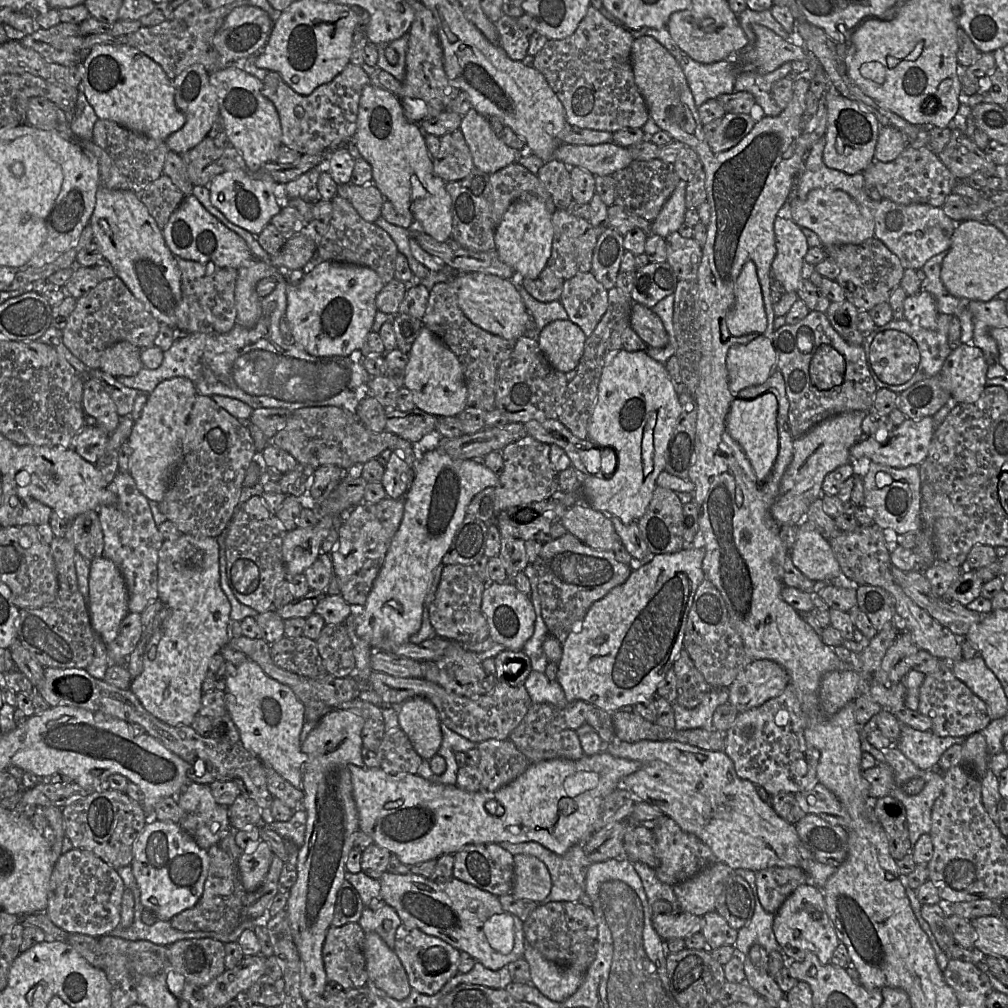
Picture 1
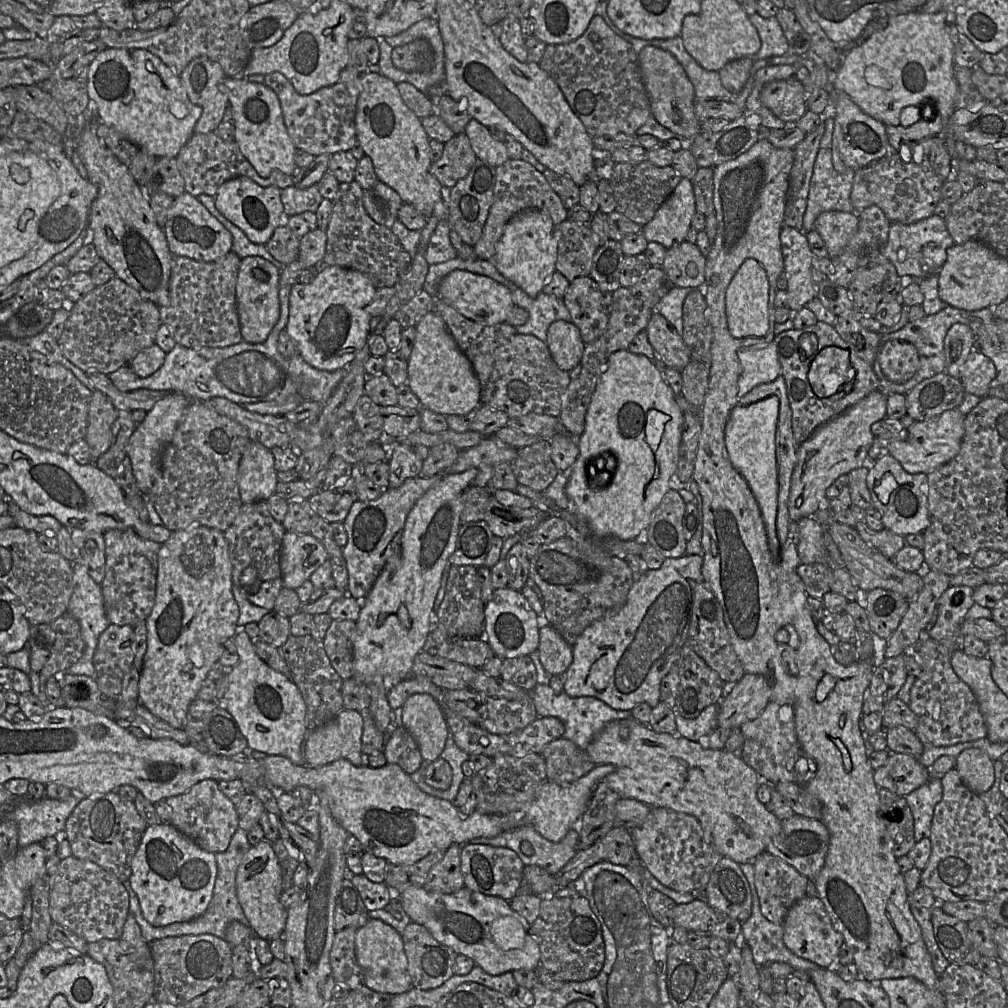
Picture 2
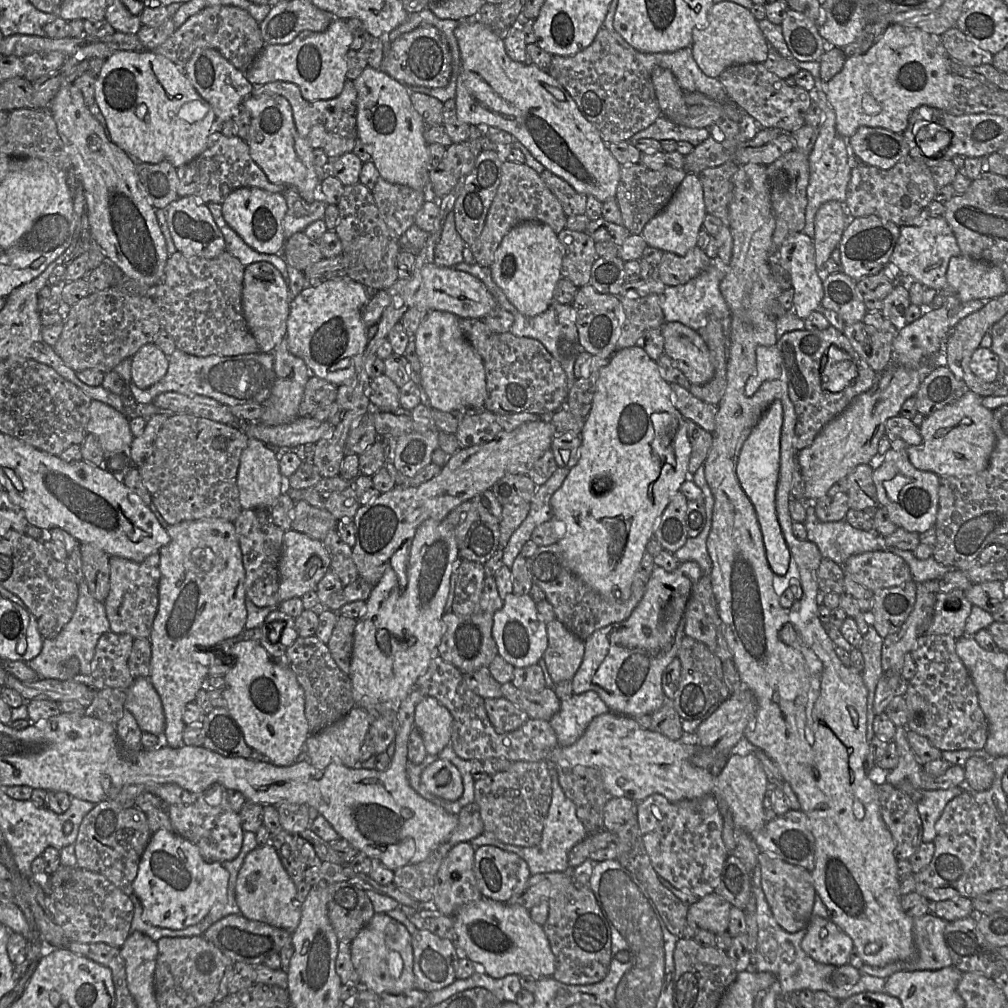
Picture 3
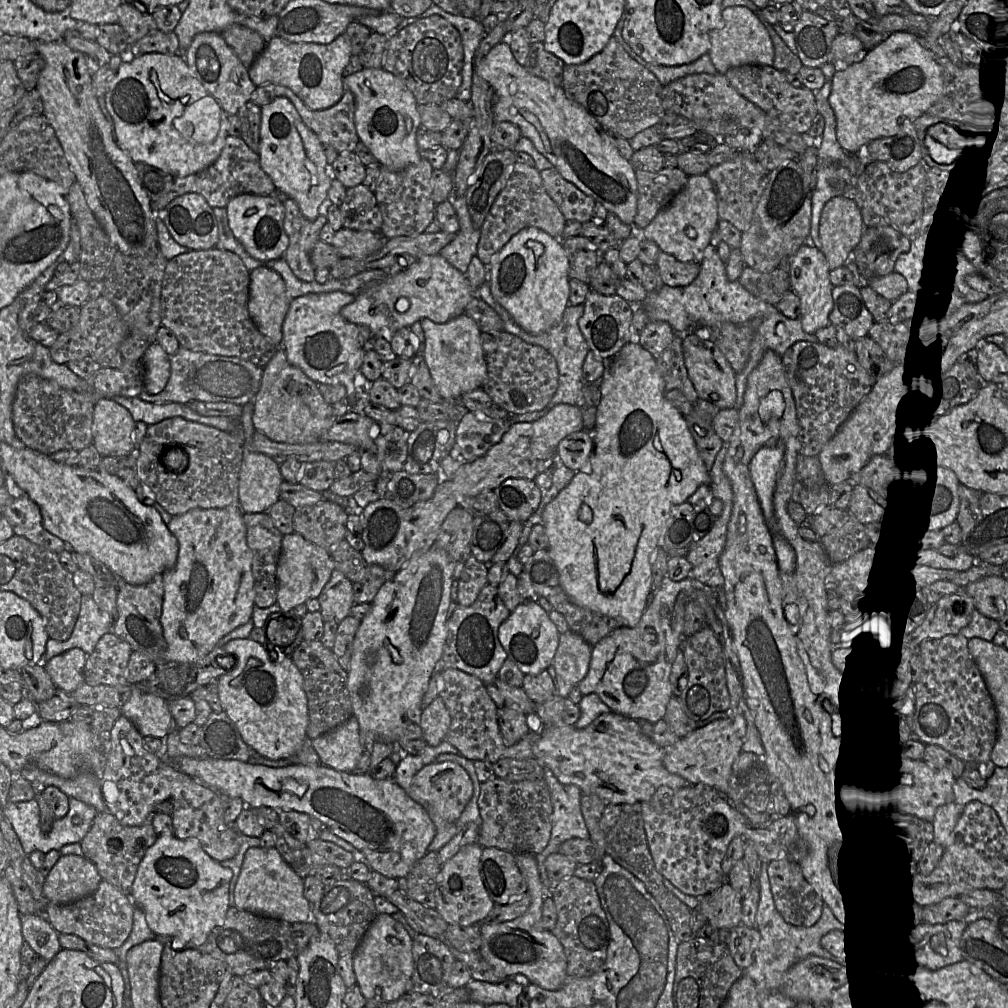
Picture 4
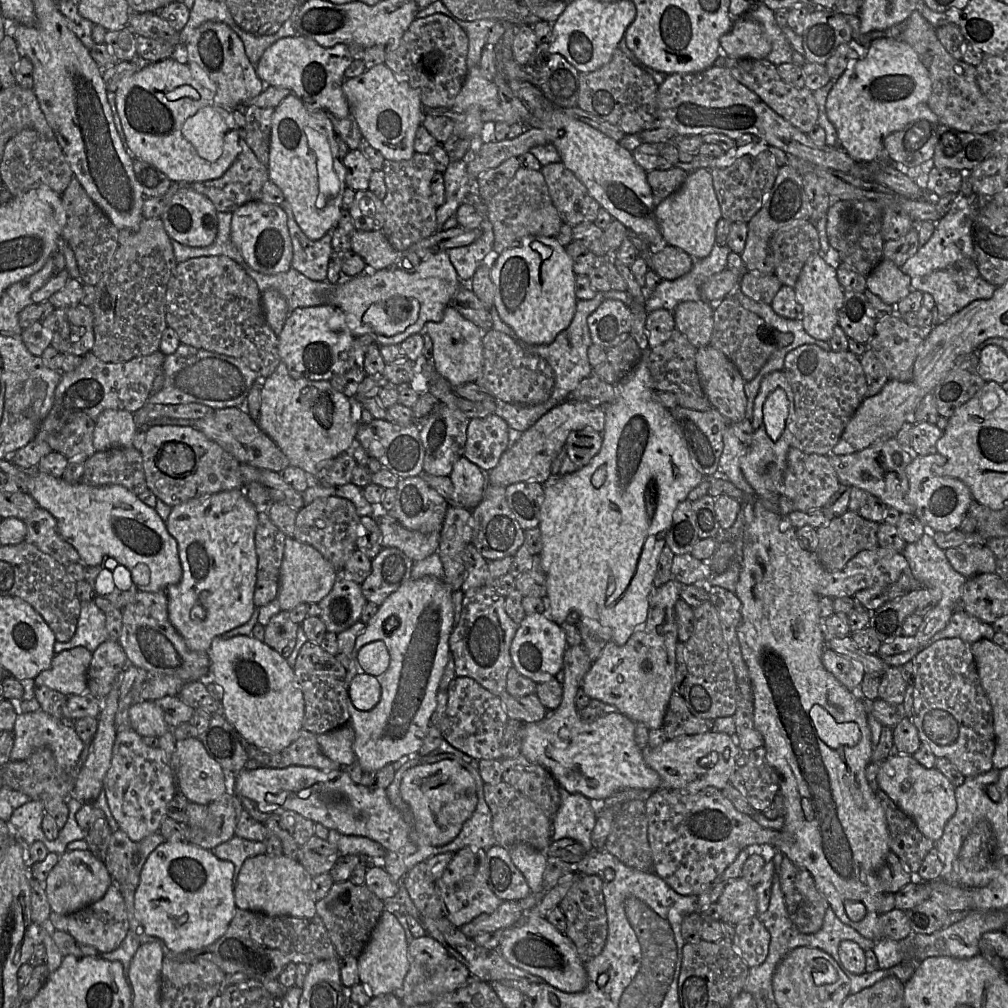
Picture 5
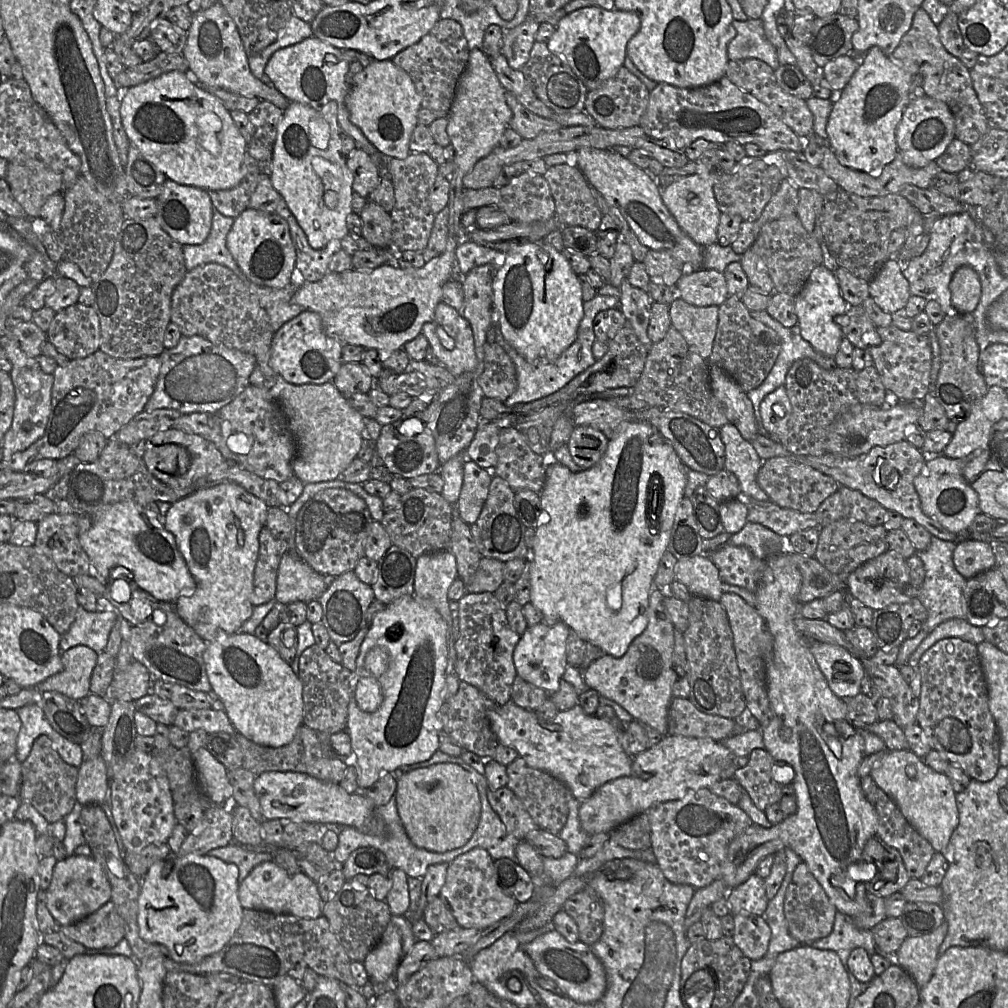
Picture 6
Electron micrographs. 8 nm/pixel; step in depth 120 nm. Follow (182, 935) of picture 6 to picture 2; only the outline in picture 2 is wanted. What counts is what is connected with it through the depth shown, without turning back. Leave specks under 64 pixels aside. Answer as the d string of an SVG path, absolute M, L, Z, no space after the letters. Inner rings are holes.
M169 822L148 825L131 862L130 885L137 895L143 917L153 926L188 922L201 916L213 895L217 874L215 854L205 851Z

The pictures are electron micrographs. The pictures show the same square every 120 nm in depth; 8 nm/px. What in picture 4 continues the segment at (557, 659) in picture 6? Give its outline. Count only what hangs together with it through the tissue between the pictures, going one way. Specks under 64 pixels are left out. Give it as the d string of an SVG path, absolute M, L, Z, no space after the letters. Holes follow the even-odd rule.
M537 602L520 603L501 623L498 629L499 641L511 660L525 674L537 675L552 664L558 647L560 632Z

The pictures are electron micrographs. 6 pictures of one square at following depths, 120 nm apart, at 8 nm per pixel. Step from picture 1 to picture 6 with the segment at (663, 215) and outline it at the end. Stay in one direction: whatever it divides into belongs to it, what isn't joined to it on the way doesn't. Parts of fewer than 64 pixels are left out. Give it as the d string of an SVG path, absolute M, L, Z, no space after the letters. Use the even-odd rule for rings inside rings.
M698 174L684 176L666 188L661 188L661 199L682 231L701 247L717 242L720 210L715 199L713 183Z

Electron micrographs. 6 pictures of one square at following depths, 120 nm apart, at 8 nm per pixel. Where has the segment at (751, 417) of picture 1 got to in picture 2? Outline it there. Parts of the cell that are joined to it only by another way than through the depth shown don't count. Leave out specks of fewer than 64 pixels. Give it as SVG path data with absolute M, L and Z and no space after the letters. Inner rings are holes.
M776 395L765 398L750 405L735 406L728 418L725 427L725 443L733 467L747 483L755 503L758 506L759 517L765 523L769 548L774 557L779 556L779 538L776 529L778 511L778 465L776 459L776 432L779 416L779 398Z

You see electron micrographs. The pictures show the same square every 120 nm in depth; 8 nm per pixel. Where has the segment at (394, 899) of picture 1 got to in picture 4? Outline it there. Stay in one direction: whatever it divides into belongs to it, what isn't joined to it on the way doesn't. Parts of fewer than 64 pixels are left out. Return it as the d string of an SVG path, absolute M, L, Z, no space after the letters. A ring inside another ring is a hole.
M526 852L514 853L516 864L527 882L530 905L520 917L502 923L481 923L482 943L479 953L499 975L510 979L529 980L547 990L558 990L568 978L567 958L563 946L542 923L542 907L549 894L540 878L536 855Z

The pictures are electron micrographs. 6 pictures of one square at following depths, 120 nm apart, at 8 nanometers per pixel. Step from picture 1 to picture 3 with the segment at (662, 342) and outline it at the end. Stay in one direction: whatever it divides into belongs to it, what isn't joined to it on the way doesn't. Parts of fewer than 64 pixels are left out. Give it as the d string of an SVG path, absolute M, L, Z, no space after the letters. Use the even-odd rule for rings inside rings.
M665 322L660 329L664 337L664 354L669 356L673 365L692 385L709 382L715 367L699 333L679 322Z

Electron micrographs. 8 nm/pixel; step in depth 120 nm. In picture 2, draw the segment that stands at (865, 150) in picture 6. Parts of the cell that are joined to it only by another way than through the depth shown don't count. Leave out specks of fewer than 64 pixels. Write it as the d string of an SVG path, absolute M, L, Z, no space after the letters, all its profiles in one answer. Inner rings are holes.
M910 11L886 17L886 24L874 31L862 44L845 52L831 86L848 95L860 109L885 125L900 125L903 108L923 106L929 102L938 107L942 120L948 120L954 111L959 89L954 76L953 43L948 33L944 12L925 13Z

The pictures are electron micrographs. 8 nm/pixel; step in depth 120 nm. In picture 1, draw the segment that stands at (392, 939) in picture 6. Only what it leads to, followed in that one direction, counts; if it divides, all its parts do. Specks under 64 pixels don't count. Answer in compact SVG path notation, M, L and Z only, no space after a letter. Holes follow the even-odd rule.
M368 932L365 933L363 950L369 980L396 1000L407 998L412 988L394 949L378 933Z

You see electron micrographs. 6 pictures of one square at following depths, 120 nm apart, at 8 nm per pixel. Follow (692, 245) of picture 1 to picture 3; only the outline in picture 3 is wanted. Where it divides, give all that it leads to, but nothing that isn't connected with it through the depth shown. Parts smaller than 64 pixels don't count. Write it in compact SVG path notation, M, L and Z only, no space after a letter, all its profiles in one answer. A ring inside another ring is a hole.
M698 246L691 248L683 256L664 252L657 267L659 279L666 286L683 285L705 271L712 262Z

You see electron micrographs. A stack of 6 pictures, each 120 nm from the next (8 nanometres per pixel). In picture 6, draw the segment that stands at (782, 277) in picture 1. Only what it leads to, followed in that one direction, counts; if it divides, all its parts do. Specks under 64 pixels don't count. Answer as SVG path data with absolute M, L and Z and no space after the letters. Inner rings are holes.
M823 264L814 268L807 283L795 297L797 325L800 328L802 338L816 351L835 357L844 337L842 327L837 323L836 318L844 316L848 306L842 296L835 273L829 271Z

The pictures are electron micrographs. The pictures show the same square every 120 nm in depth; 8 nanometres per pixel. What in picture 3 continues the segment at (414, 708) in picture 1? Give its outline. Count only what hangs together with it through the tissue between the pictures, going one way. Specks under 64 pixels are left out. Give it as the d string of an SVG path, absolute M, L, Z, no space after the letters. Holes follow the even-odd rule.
M425 696L416 705L414 723L428 754L438 755L447 745L451 745L453 717L436 698Z

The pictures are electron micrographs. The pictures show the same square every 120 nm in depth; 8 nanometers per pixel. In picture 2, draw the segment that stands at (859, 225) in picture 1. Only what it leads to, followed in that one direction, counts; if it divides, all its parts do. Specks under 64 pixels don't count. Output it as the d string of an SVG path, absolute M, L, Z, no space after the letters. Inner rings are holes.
M827 211L814 222L814 230L822 237L830 258L843 251L858 229L859 212Z

